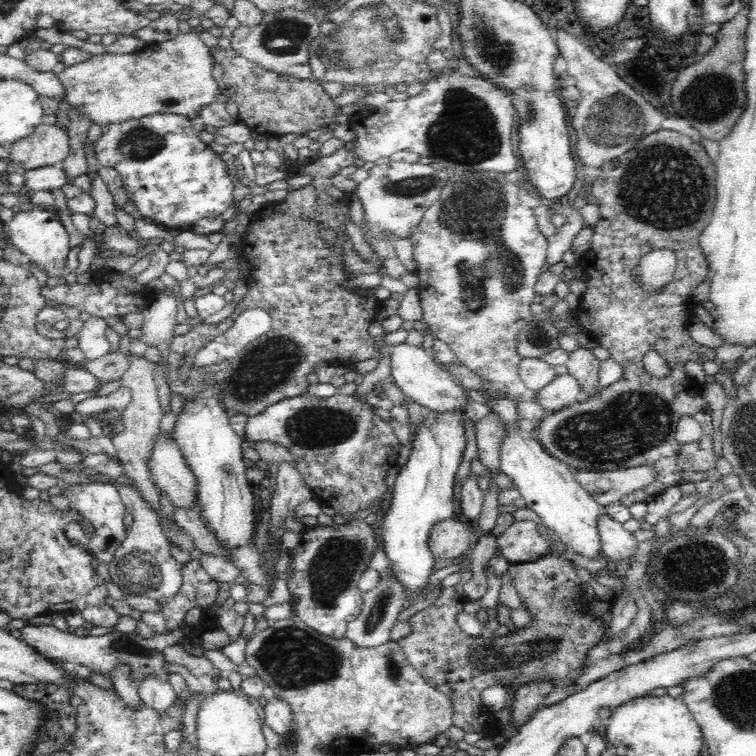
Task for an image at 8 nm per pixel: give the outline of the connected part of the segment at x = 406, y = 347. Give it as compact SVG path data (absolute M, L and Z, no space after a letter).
M405 341L402 344L392 344L387 350L390 353L390 368L392 368L390 379L413 402L428 410L446 411L456 408L465 410L468 403L465 388L438 366L437 361L428 354L426 348L412 346Z

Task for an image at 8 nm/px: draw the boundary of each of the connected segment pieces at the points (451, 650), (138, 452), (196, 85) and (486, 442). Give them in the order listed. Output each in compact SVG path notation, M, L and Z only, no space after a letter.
M549 554L537 561L511 563L507 569L507 578L520 595L523 606L532 615L532 623L530 626L517 628L504 636L469 637L458 625L458 614L465 612L465 597L454 587L443 588L434 603L410 617L410 633L397 643L405 652L409 664L426 679L426 682L448 697L453 708L458 708L458 706L462 708L460 718L466 718L466 733L478 732L494 736L502 729L502 725L493 721L492 712L488 711L480 700L481 692L485 688L500 683L507 690L516 692L519 684L530 679L554 679L556 685L563 682L569 683L573 681L581 668L587 665L585 659L590 648L604 640L607 626L604 624L600 626L600 620L586 618L583 615L580 618L580 615L568 615L564 612L564 606L562 606L564 598L574 596L574 588L578 588L578 584L574 582L576 574L572 572L574 568L570 563L571 560L571 556L563 558L560 555Z
M130 356L128 359L127 370L121 374L120 383L126 386L132 392L130 405L123 410L124 430L120 434L116 434L112 438L113 446L117 449L117 456L125 472L132 480L138 483L138 487L142 489L142 497L148 501L148 506L155 508L154 512L160 515L160 494L159 490L148 478L149 472L146 467L148 460L148 451L150 450L152 439L158 434L160 423L163 417L162 406L160 406L160 398L158 398L156 382L154 382L154 372L156 372L158 364L144 358L144 356Z
M185 27L176 38L160 44L146 44L145 49L135 54L112 54L106 51L92 55L88 62L67 66L57 77L67 90L69 108L80 118L105 127L153 114L176 114L190 120L200 117L202 108L214 104L221 93L213 72L213 52L200 40L200 29Z
M492 412L476 426L478 458L490 474L499 472L498 444L506 436L498 417Z

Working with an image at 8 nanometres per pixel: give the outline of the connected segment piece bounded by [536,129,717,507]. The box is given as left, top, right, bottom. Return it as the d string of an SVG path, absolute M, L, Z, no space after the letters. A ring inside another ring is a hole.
M658 130L640 140L634 148L624 152L600 169L600 175L593 182L592 194L596 198L600 219L592 226L591 247L582 256L580 266L587 276L586 291L579 298L578 319L589 337L597 346L605 348L610 356L623 368L623 378L612 387L606 388L594 399L581 400L579 405L549 415L536 428L538 440L552 455L570 468L584 468L600 471L626 470L636 466L652 466L658 472L654 480L621 498L627 507L637 502L648 503L667 488L676 486L682 474L688 471L704 472L714 469L717 455L714 452L714 428L712 410L706 403L699 385L686 388L692 381L684 370L688 360L714 360L715 348L702 346L690 336L686 323L692 315L688 308L694 289L708 278L706 259L699 249L698 237L710 222L715 198L715 166L704 148L690 136L674 130ZM668 248L677 258L674 280L660 294L643 292L633 280L634 265L652 249ZM649 350L656 350L666 361L670 371L657 378L644 368L643 356ZM682 414L692 416L700 425L703 437L698 442L679 444L675 438L676 424Z

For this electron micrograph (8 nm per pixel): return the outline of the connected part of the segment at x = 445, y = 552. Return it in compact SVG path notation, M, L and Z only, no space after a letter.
M456 518L438 522L429 532L428 548L435 558L460 561L470 552L469 531L466 524Z

